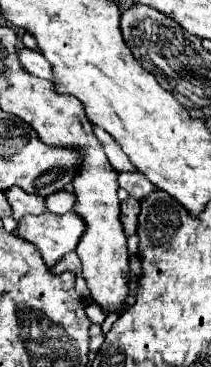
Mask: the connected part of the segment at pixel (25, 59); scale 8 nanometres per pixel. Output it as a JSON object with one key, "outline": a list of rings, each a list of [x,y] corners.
{"outline":[[[21,48],[21,50],[17,52],[17,58],[19,58],[21,66],[23,66],[29,74],[39,76],[39,78],[47,78],[47,80],[53,78],[53,76],[51,76],[49,62],[41,56],[41,52],[29,50],[29,48]]]}

